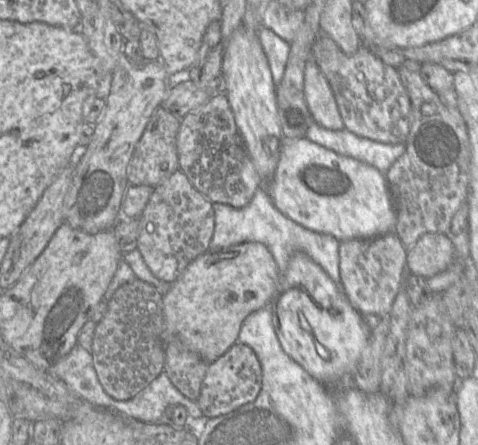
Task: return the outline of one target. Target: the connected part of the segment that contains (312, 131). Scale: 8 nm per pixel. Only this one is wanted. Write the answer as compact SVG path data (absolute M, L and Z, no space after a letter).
M317 123L309 127L305 138L337 154L371 165L383 175L406 150L406 143L381 143L358 136L346 128L329 130Z

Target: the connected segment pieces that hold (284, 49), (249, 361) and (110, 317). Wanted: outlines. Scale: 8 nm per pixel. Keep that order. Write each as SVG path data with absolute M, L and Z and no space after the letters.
M261 27L259 41L268 59L273 82L278 86L284 76L291 45L269 28Z
M234 343L222 356L208 364L197 404L206 418L214 418L252 402L262 386L262 368L254 350L246 344Z
M135 278L118 288L94 330L91 356L104 391L115 400L129 400L164 371L163 301L151 284Z

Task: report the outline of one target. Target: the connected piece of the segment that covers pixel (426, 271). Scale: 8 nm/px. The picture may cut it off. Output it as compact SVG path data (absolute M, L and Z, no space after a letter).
M426 233L408 250L407 268L413 275L432 277L453 264L456 249L447 233Z

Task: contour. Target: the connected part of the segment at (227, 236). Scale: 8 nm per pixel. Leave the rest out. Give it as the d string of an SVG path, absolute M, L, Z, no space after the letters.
M259 188L251 202L244 208L234 208L222 203L213 203L215 228L209 244L209 251L220 251L245 242L264 244L272 253L281 278L287 269L291 256L296 252L307 254L332 279L344 293L339 269L340 242L330 234L309 230L281 213L273 204L268 190Z

